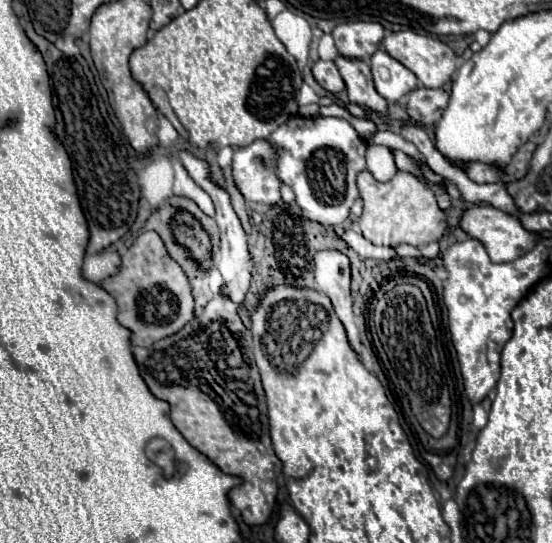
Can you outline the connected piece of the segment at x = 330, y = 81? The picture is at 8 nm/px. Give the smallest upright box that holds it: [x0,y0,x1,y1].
[313,61,345,93]

